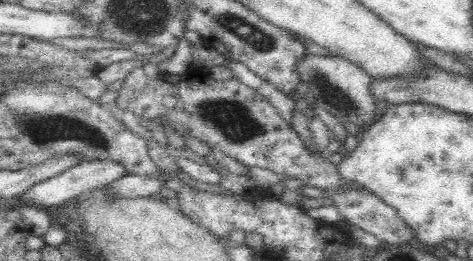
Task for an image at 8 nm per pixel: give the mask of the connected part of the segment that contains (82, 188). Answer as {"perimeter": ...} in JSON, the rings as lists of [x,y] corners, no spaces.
{"perimeter":[[[99,159],[83,161],[73,167],[69,167],[69,169],[65,169],[63,173],[59,173],[55,177],[49,177],[45,181],[39,181],[39,183],[32,185],[29,189],[17,195],[17,198],[22,204],[40,206],[46,209],[51,205],[62,205],[68,200],[77,198],[78,195],[86,191],[104,187],[121,176],[123,176],[123,166],[119,162]]]}

